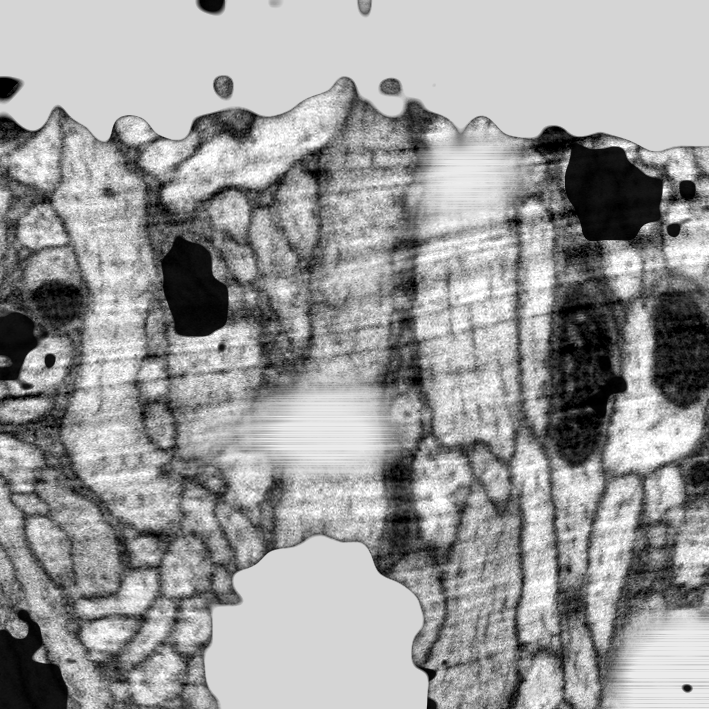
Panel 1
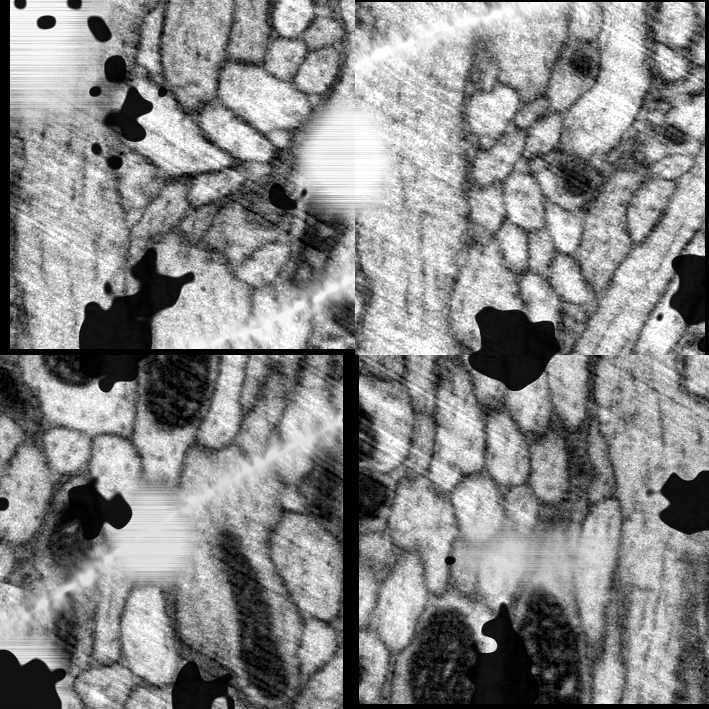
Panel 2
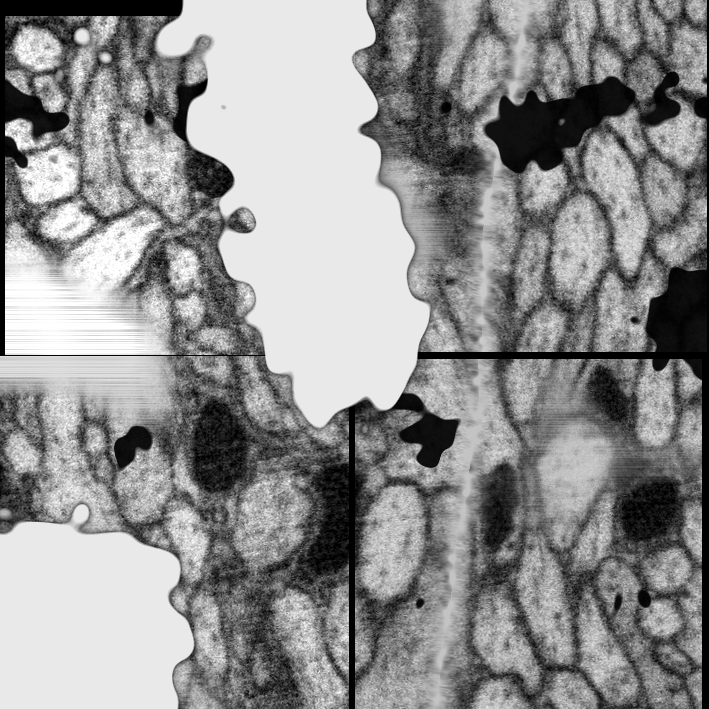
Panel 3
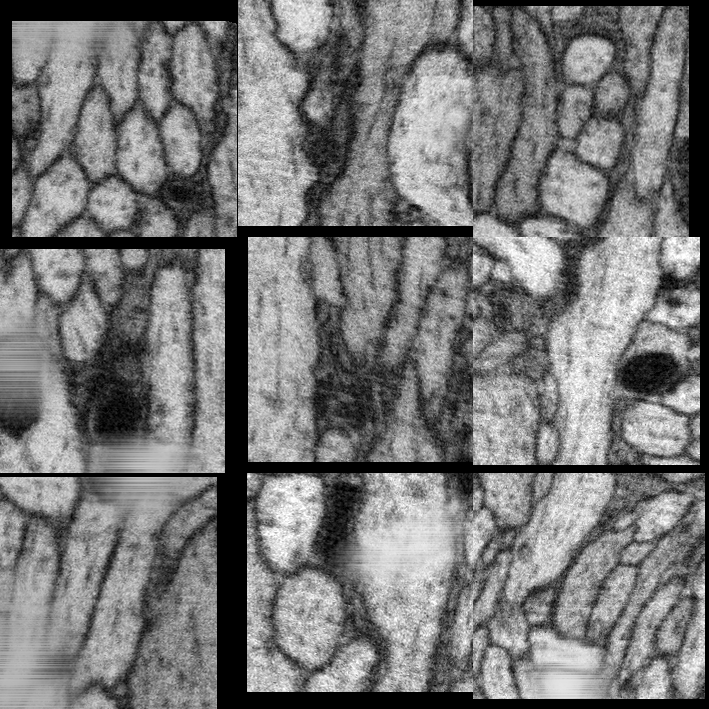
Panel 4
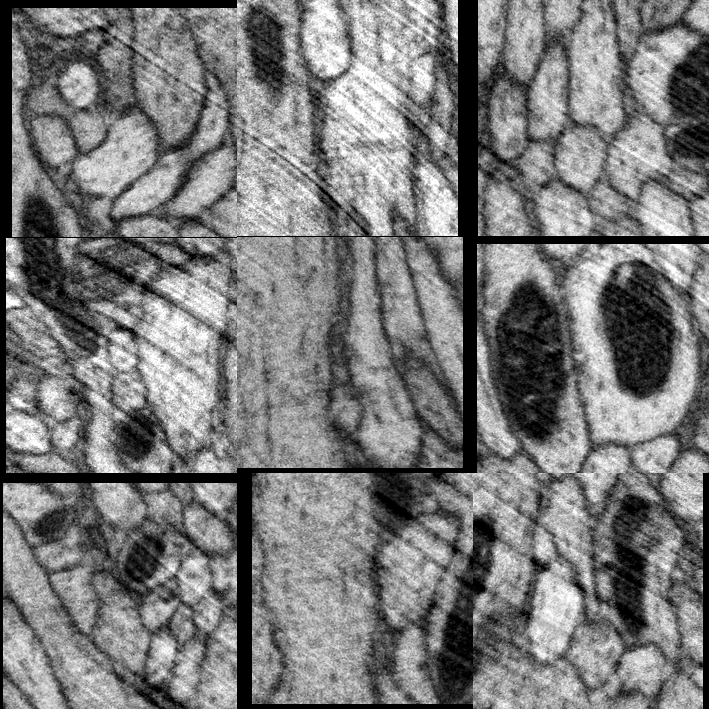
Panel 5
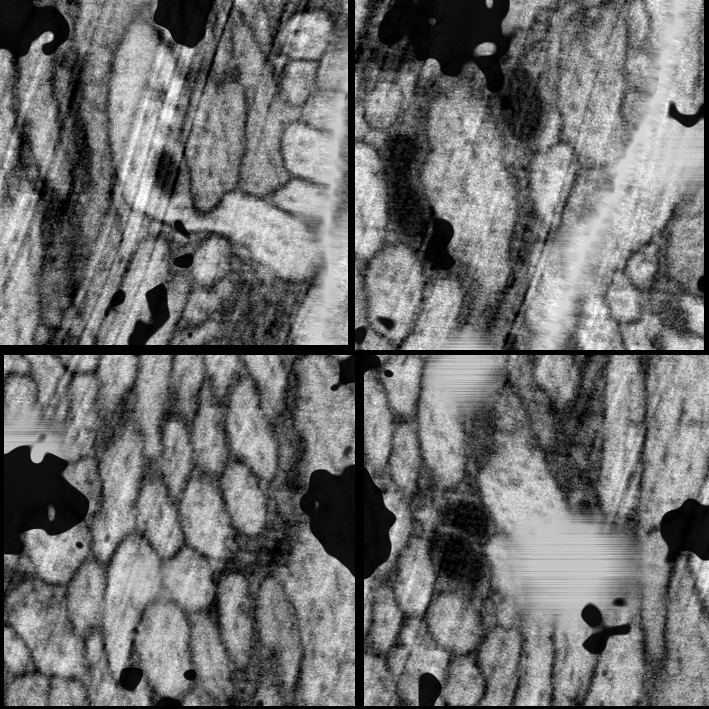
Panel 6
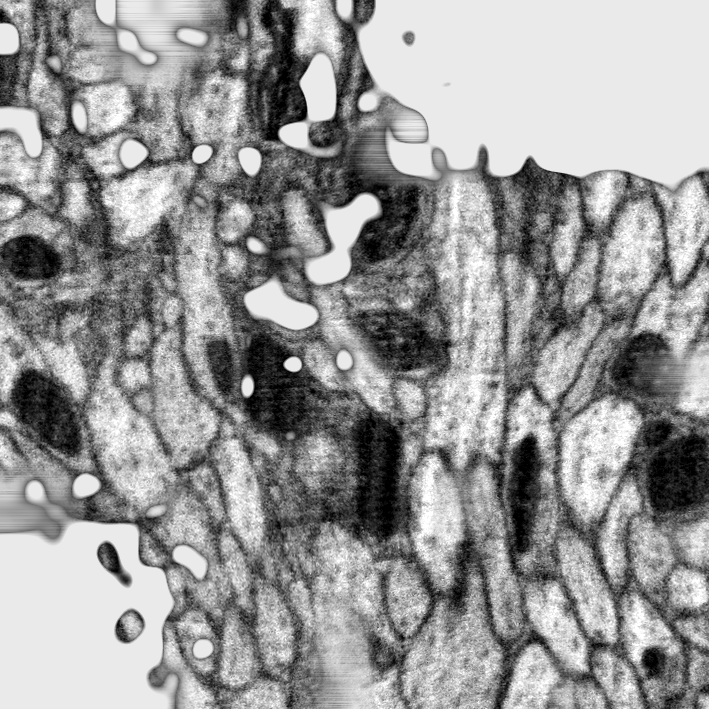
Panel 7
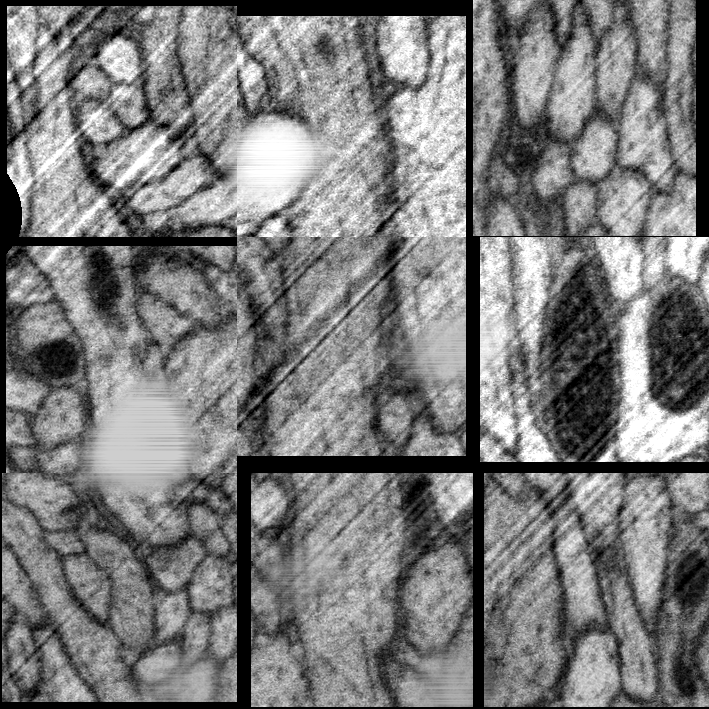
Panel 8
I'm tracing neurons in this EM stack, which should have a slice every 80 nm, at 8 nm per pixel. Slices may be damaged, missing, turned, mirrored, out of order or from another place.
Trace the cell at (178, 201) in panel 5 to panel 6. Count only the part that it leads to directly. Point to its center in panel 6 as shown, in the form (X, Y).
(147, 100)

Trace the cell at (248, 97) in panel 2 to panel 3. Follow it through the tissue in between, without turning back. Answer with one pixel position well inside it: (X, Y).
(45, 177)

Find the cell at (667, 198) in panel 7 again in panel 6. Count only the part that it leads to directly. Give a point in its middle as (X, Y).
(132, 577)

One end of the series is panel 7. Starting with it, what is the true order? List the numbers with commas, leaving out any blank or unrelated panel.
7, 3, 6, 4, 1, 8, 2, 5

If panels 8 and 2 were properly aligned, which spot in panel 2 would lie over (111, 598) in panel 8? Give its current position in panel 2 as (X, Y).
(632, 226)

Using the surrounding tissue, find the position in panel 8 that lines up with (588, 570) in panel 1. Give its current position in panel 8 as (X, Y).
(628, 579)

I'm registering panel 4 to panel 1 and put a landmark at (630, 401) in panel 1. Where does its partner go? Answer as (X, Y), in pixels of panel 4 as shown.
(66, 438)

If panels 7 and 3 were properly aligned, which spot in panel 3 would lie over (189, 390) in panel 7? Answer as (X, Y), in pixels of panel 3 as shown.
(142, 465)

